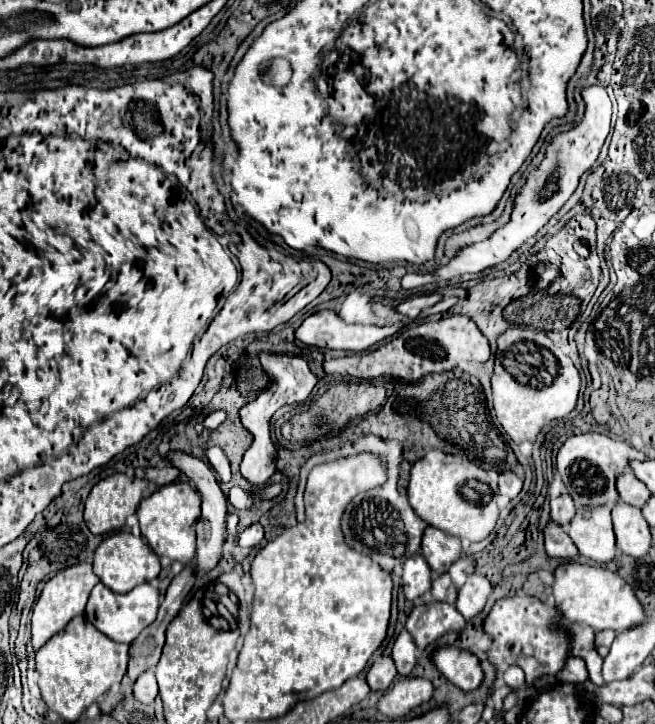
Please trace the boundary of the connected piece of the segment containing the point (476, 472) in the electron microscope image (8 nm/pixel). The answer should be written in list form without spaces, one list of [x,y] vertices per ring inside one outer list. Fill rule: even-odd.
[[[430,450],[422,460],[418,460],[412,466],[408,484],[408,500],[424,522],[458,538],[468,538],[470,542],[480,542],[494,530],[498,520],[496,492],[498,486],[494,476],[466,458],[442,450]]]

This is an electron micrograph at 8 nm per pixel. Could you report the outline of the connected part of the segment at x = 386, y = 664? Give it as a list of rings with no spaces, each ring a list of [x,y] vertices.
[[[378,656],[368,670],[368,686],[376,692],[386,692],[396,678],[396,668],[390,656]]]

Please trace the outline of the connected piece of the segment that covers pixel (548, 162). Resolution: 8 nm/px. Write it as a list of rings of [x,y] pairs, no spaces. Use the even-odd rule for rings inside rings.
[[[590,86],[582,92],[582,96],[586,102],[584,120],[578,126],[574,126],[572,130],[568,130],[552,140],[552,144],[548,146],[546,158],[542,160],[538,170],[528,176],[526,186],[520,190],[510,222],[506,226],[502,226],[500,230],[496,230],[488,240],[482,240],[482,242],[476,242],[472,246],[462,248],[446,266],[438,268],[432,274],[406,274],[402,278],[402,288],[410,290],[410,288],[424,286],[428,282],[450,280],[450,278],[466,274],[466,272],[482,272],[484,268],[490,268],[490,266],[504,262],[506,258],[510,258],[510,254],[516,248],[520,248],[528,238],[532,238],[566,204],[566,200],[574,194],[574,190],[580,182],[580,176],[596,162],[600,148],[602,148],[602,144],[608,136],[608,130],[610,130],[612,106],[610,106],[610,98],[608,98],[606,90],[602,86]]]

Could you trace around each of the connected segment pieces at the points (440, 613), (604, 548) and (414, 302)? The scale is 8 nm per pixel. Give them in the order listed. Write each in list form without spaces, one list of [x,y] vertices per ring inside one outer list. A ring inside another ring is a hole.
[[[426,602],[414,606],[406,620],[406,630],[410,632],[414,644],[424,650],[438,638],[448,634],[450,628],[458,628],[458,624],[466,624],[466,620],[456,610],[456,606],[442,602]]]
[[[578,508],[568,530],[578,552],[594,562],[606,564],[616,554],[616,538],[612,532],[610,508]]]
[[[438,292],[415,295],[398,305],[396,310],[407,319],[415,320],[425,308],[432,307],[441,300],[442,295]]]

